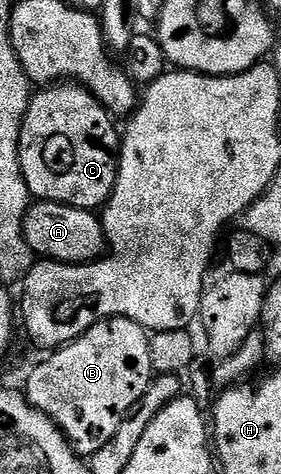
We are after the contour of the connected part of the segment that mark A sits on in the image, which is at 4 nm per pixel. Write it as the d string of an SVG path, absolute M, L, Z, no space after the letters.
M54 201L30 204L25 212L25 242L41 259L52 259L66 265L92 263L106 252L105 229L100 216L87 209L76 209L70 205L56 205Z

